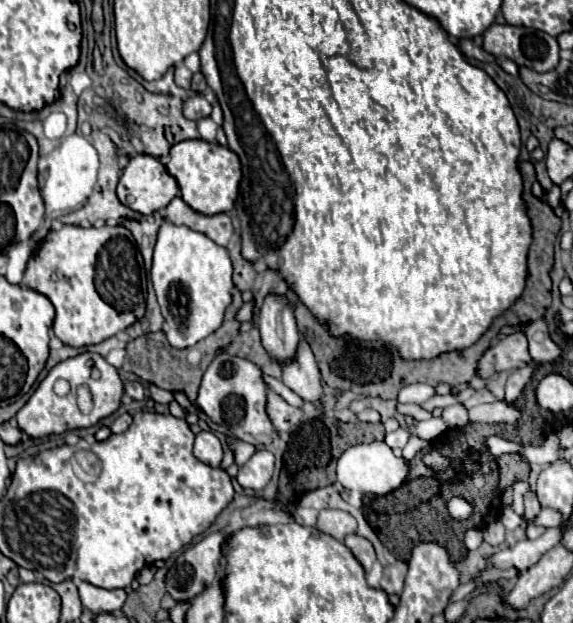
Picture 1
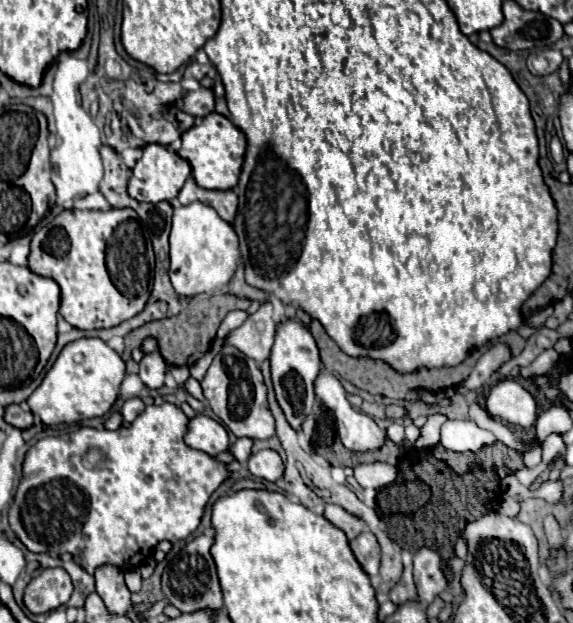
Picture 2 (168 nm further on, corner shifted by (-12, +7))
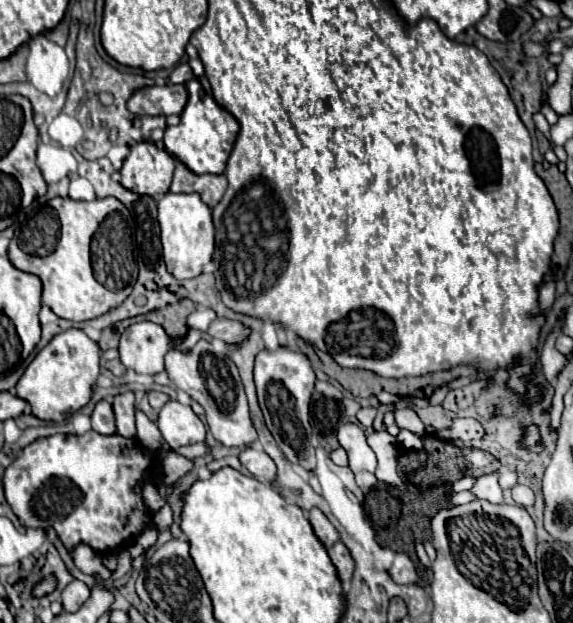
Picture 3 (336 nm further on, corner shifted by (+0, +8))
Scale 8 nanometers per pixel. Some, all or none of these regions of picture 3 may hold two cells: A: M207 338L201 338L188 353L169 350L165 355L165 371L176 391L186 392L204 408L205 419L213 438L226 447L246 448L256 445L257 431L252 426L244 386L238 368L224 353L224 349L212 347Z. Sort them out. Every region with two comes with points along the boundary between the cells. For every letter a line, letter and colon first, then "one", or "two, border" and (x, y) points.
A: one

